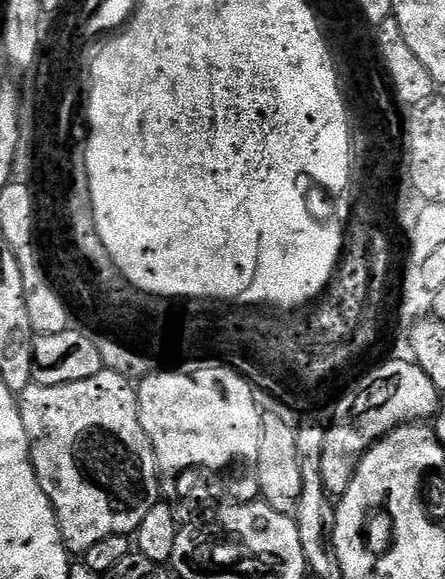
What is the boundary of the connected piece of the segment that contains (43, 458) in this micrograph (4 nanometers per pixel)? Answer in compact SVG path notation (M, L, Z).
M106 369L85 381L65 385L41 385L31 382L18 392L21 421L31 446L31 464L37 481L49 497L59 522L59 532L68 552L82 553L96 541L114 535L130 536L145 521L145 513L160 502L161 472L155 461L155 450L141 425L139 392L132 380Z

